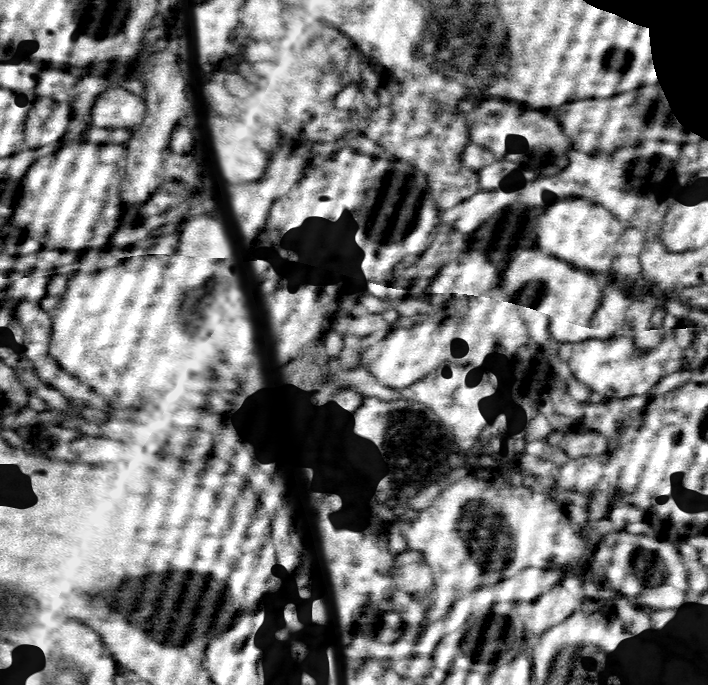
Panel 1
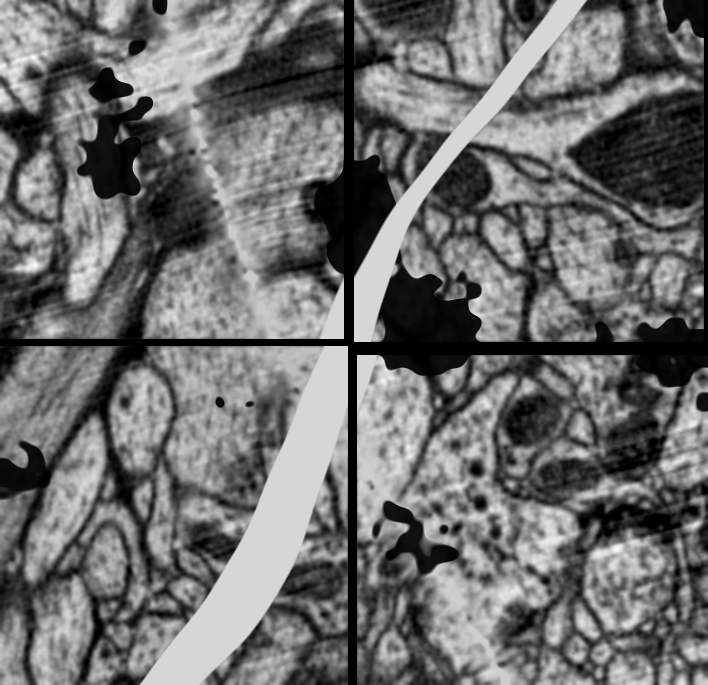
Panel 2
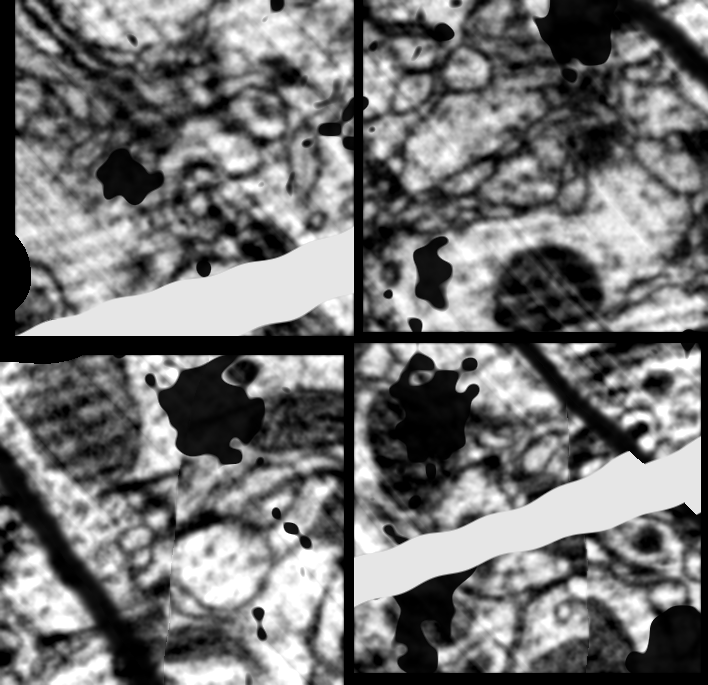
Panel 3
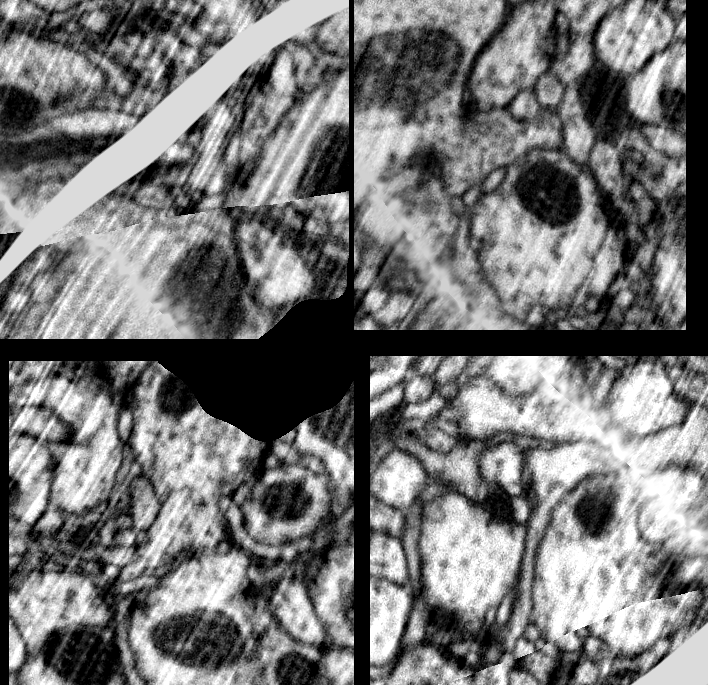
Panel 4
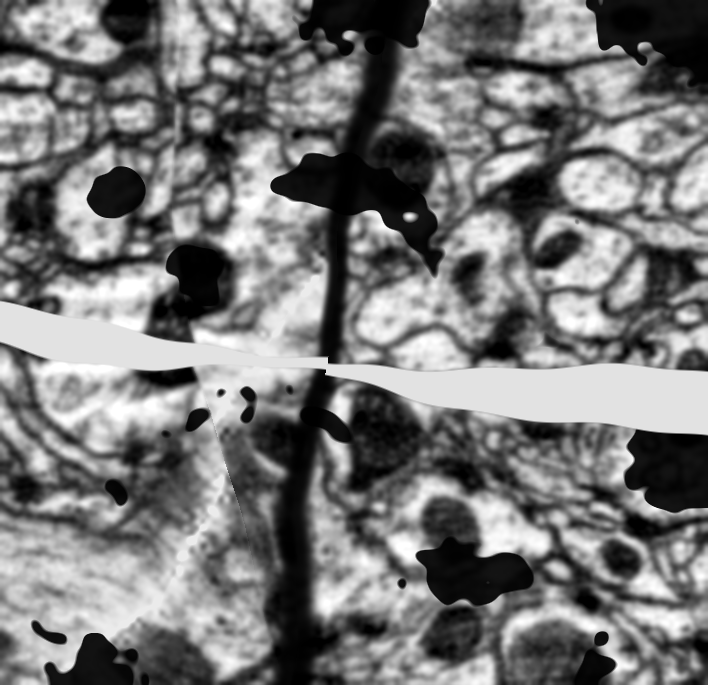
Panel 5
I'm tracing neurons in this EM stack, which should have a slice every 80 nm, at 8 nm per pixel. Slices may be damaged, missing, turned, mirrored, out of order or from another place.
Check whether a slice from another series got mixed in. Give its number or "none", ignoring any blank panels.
2

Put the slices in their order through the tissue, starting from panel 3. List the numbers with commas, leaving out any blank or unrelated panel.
3, 5, 1, 4

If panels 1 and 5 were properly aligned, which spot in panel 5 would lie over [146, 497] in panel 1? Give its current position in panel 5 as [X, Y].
[114, 567]

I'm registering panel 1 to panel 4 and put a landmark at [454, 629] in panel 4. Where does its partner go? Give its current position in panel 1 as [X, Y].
[4, 205]

